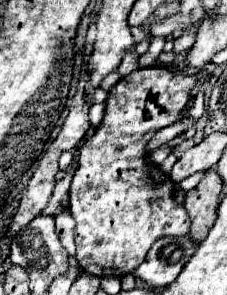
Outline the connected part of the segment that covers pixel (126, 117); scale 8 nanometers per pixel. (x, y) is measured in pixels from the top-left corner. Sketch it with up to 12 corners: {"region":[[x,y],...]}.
{"region":[[145,67],[109,91],[71,181],[77,263],[133,273],[189,233],[151,137],[197,75]]}

